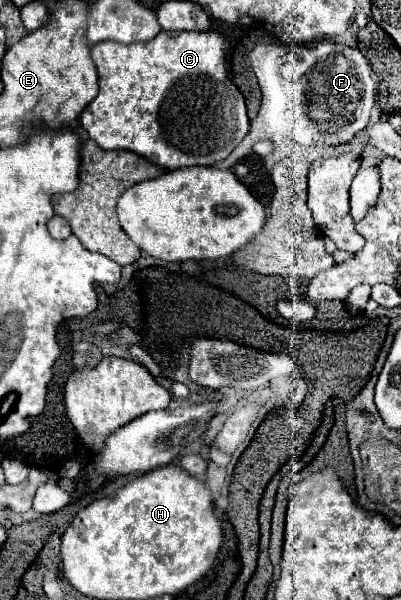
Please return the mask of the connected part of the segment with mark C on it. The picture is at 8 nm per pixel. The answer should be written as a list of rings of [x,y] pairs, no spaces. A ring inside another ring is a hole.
[[[160,32],[146,44],[100,42],[92,46],[92,60],[100,76],[98,96],[80,114],[80,124],[102,150],[130,150],[150,162],[178,170],[186,166],[214,166],[250,132],[244,96],[230,82],[224,60],[224,38],[218,32]]]

